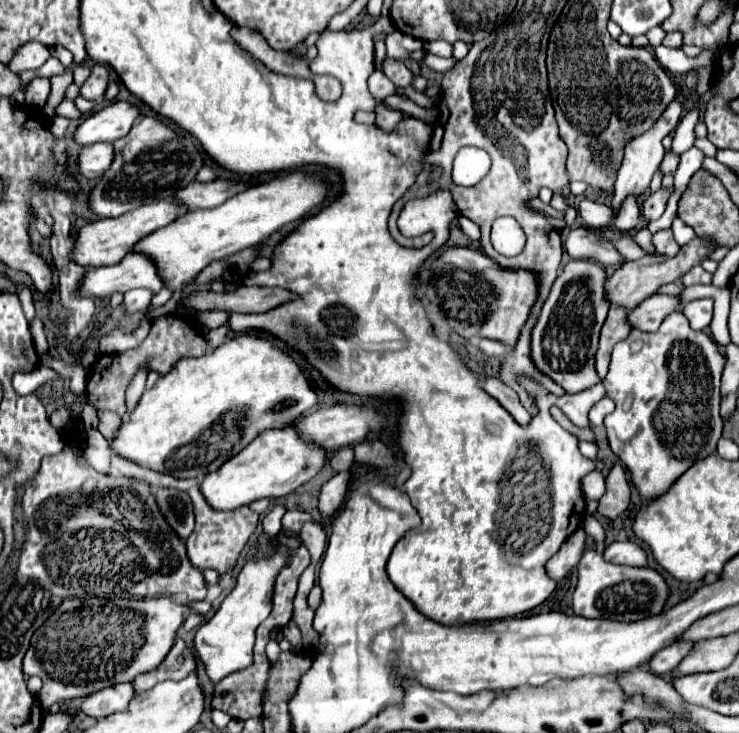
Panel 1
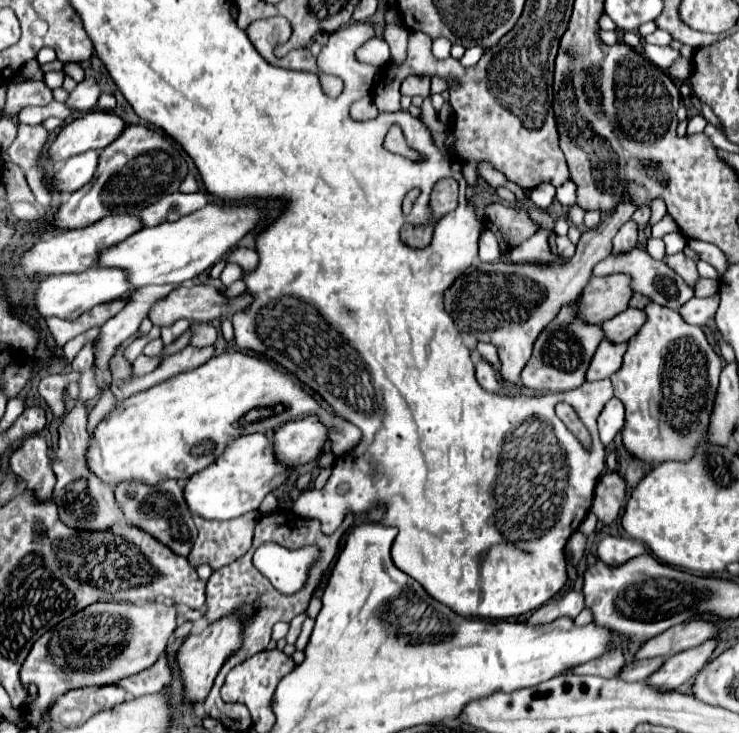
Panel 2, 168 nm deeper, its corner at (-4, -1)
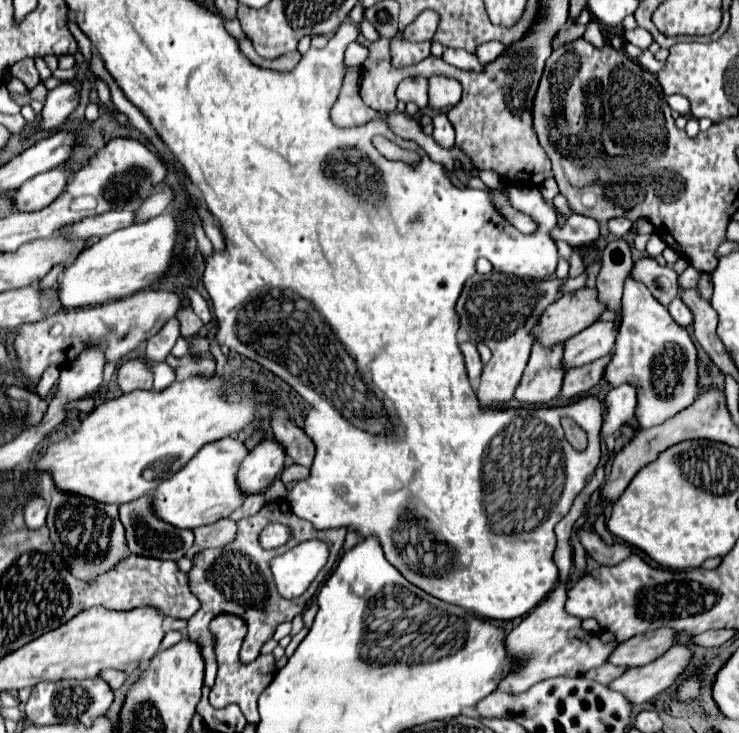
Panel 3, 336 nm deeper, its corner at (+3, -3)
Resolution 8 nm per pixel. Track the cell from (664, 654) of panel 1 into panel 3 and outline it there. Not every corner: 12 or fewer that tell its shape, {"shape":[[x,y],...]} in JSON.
{"shape":[[612,663],[588,671],[584,677],[608,685],[626,667]]}

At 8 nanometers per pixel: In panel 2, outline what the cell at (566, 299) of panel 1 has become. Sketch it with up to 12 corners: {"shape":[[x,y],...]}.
{"shape":[[577,299],[539,333],[521,373],[535,391],[571,391],[603,341]]}

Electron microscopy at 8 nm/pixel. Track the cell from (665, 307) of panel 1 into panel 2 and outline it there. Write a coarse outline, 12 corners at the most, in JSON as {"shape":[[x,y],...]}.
{"shape":[[625,309],[603,323],[605,339],[629,341],[647,321],[643,309]]}

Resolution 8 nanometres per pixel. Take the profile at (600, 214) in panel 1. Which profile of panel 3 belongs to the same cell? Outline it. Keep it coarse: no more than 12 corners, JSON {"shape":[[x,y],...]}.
{"shape":[[572,213],[551,237],[588,249],[600,237],[596,219]]}

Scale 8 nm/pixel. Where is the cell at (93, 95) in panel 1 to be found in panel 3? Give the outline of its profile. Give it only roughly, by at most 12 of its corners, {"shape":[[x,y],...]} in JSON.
{"shape":[[72,83],[48,91],[38,131],[58,129],[78,107]]}

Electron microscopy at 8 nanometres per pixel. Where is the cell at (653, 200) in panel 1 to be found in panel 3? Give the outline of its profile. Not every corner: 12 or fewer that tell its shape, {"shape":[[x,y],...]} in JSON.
{"shape":[[624,217],[608,221],[608,231],[622,239],[632,229]]}

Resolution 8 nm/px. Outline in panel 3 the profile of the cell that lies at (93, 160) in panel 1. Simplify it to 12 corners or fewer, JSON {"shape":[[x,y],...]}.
{"shape":[[70,169],[28,179],[14,195],[14,209],[48,207],[62,193]]}

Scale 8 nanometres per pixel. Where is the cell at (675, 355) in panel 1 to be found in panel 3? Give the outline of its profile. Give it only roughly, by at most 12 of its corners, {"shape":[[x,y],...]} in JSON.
{"shape":[[628,277],[608,385],[642,429],[698,395],[696,347]]}

